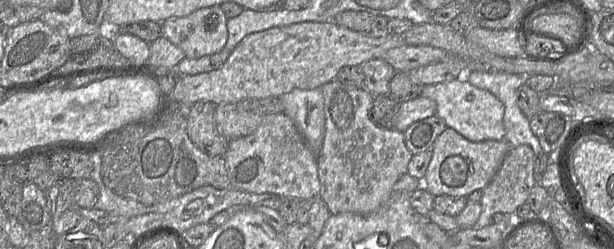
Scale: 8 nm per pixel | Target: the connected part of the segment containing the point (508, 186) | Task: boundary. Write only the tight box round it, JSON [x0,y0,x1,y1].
[473,145,536,229]

